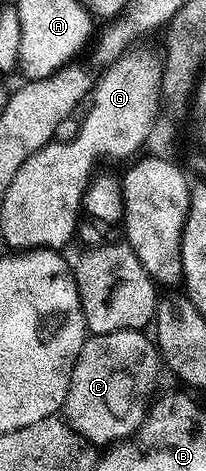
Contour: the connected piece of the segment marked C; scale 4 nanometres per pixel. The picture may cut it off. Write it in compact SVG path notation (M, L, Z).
M121 330L100 336L88 335L81 346L81 354L73 366L73 374L69 382L69 394L65 405L67 423L76 432L80 432L92 446L100 446L99 444L111 446L134 436L143 425L143 420L146 419L153 397L156 395L155 387L159 384L159 368L161 372L159 350L146 331Z

